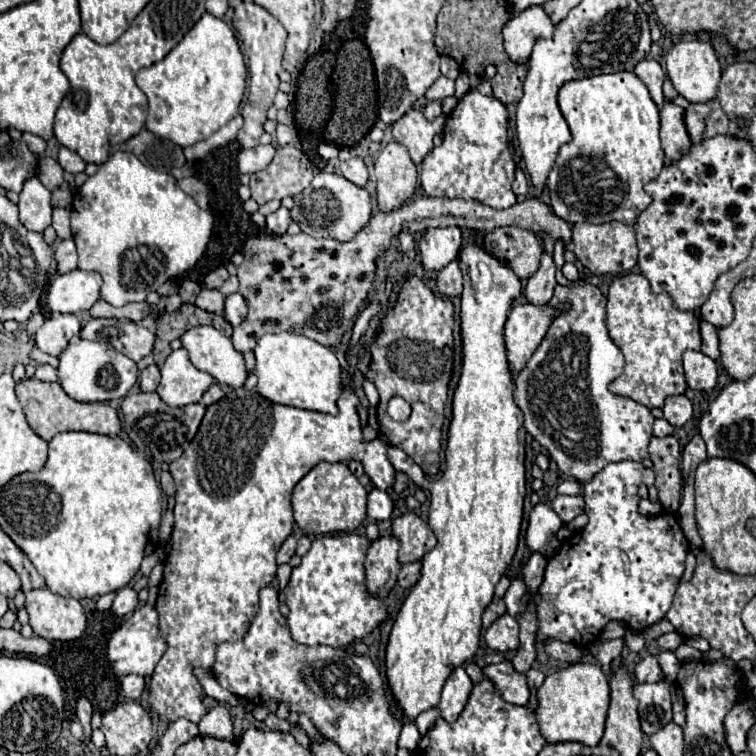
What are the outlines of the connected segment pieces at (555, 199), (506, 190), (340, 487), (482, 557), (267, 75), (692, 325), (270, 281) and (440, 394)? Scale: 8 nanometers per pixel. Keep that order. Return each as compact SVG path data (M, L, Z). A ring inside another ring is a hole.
M614 72L570 80L560 88L558 104L570 126L572 140L558 150L548 176L550 206L554 214L562 216L566 222L620 220L624 224L634 224L638 214L650 206L650 196L644 192L644 186L654 180L664 166L664 152L658 136L658 108L650 100L646 84L634 72Z
M470 90L452 110L444 124L444 144L434 148L422 162L422 188L428 196L474 198L492 208L510 208L516 196L510 188L514 180L514 162L506 140L508 112L494 96L482 96Z
M316 464L294 488L292 494L294 520L306 536L352 532L366 520L366 488L348 470L346 464Z
M472 232L466 246L460 248L458 256L458 264L464 274L464 294L460 308L462 372L452 398L446 470L440 480L428 486L428 528L436 534L438 544L422 558L422 576L406 596L392 626L386 648L386 676L394 698L408 718L416 718L420 712L436 706L440 702L440 692L450 672L476 654L480 644L480 616L494 596L494 586L514 558L522 522L522 504L526 494L526 430L522 410L514 404L514 374L510 372L504 342L504 324L514 300L522 296L522 284L520 278L514 276L514 272L510 272L506 264L502 264L502 260L494 260L494 256L490 256L482 248L480 238L480 232Z
M238 2L234 6L234 16L232 16L232 24L242 40L244 52L248 56L248 72L250 72L250 88L248 88L248 104L244 104L242 108L242 118L244 118L244 126L238 132L238 142L242 144L242 148L256 148L260 144L260 134L264 132L264 122L266 122L266 112L268 108L274 104L274 96L278 92L278 72L282 68L282 52L284 52L284 42L286 42L286 30L284 26L272 16L268 14L264 8L260 8L262 12L248 12L244 2Z
M636 272L618 276L610 284L606 314L608 314L606 324L608 324L610 338L622 350L622 354L626 358L624 372L610 384L610 392L618 394L618 396L628 396L646 408L662 408L666 396L684 394L686 392L686 380L684 380L684 372L682 372L682 354L686 350L700 350L700 344L702 344L698 314L678 310L666 292L654 294L650 290L648 280Z
M386 212L386 214L376 214L372 216L372 220L356 234L356 238L352 238L350 242L336 242L330 238L322 238L316 240L304 232L300 234L290 235L262 235L256 238L250 238L244 244L244 262L238 266L238 280L240 280L240 294L246 298L248 302L248 316L246 320L234 328L232 334L232 342L234 348L238 352L246 352L246 350L254 350L256 340L262 334L268 332L284 332L284 330L292 330L292 332L300 332L310 340L320 342L322 346L338 346L338 342L342 340L342 336L348 332L352 318L356 316L356 312L360 310L370 286L372 286L372 278L374 278L374 262L376 258L390 246L390 238L392 238L392 228L398 230L402 228L402 214L394 214L394 212Z
M410 278L402 284L398 302L388 310L382 320L382 332L372 344L374 384L380 394L378 422L382 440L404 450L426 476L436 476L440 466L440 442L444 424L444 402L448 398L448 382L452 376L452 328L454 328L454 306L448 298L436 296L422 280ZM400 396L412 406L412 414L406 422L396 422L388 416L386 404L390 398Z

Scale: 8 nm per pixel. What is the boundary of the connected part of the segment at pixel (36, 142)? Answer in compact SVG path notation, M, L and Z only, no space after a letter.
M22 134L22 140L28 144L28 148L34 152L34 154L44 154L46 150L46 140L42 140L40 136L34 136L34 134Z

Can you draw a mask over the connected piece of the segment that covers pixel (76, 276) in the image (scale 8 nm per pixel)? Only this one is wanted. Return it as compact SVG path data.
M72 270L58 276L48 290L48 308L52 312L88 312L100 298L102 278L98 272Z

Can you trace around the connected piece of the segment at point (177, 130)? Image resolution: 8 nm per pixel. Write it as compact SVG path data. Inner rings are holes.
M206 12L164 60L148 68L142 68L136 74L136 86L148 96L148 104L150 104L146 128L156 136L186 148L208 138L238 114L246 90L246 66L232 30L220 18Z

